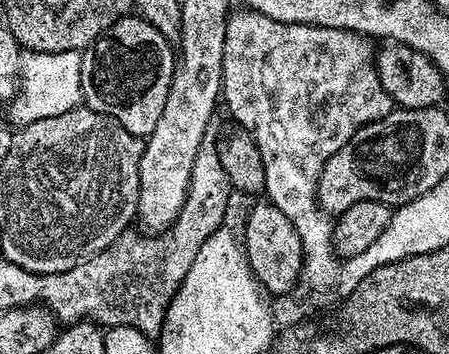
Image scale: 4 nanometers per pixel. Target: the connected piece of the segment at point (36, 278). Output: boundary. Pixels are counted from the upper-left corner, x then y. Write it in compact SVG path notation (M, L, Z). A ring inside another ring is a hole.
M216 116L207 124L191 174L187 202L172 227L157 234L129 228L109 247L72 265L70 270L50 275L28 271L28 276L24 276L24 270L21 270L20 276L16 276L16 308L43 301L59 321L68 324L90 319L106 328L130 325L149 336L159 335L169 304L194 264L195 255L211 234L225 223L230 194L234 189L218 153L217 138L222 124L223 121Z

